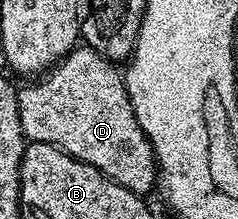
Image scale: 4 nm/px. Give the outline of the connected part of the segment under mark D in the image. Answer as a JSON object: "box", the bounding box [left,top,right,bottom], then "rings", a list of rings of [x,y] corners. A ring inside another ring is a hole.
{"box":[18,46,156,194],"rings":[[[76,46],[37,82],[23,83],[26,85],[18,88],[22,135],[27,141],[56,146],[64,150],[64,154],[88,166],[96,166],[96,170],[128,190],[139,194],[153,193],[156,188],[156,161],[150,151],[150,141],[140,130],[140,122],[136,122],[134,117],[123,73],[114,68],[117,68],[115,61],[106,59],[96,49]]]}

